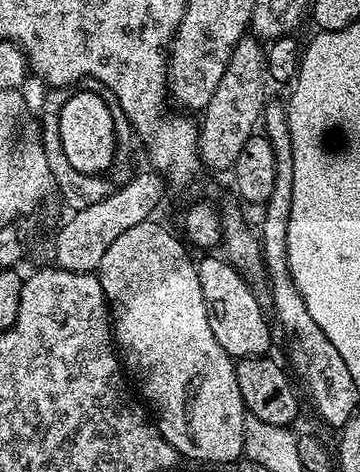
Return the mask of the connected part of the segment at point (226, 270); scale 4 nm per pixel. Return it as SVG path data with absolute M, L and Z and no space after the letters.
M216 255L201 256L204 258L196 261L196 270L198 271L198 283L202 283L202 299L206 299L206 315L210 319L210 331L214 331L214 339L218 339L218 347L222 347L222 351L226 351L226 355L233 359L265 356L272 345L273 326L270 321L270 326L268 326L268 321L264 318L264 309L260 306L255 291L252 290L255 288L223 256L212 256Z

